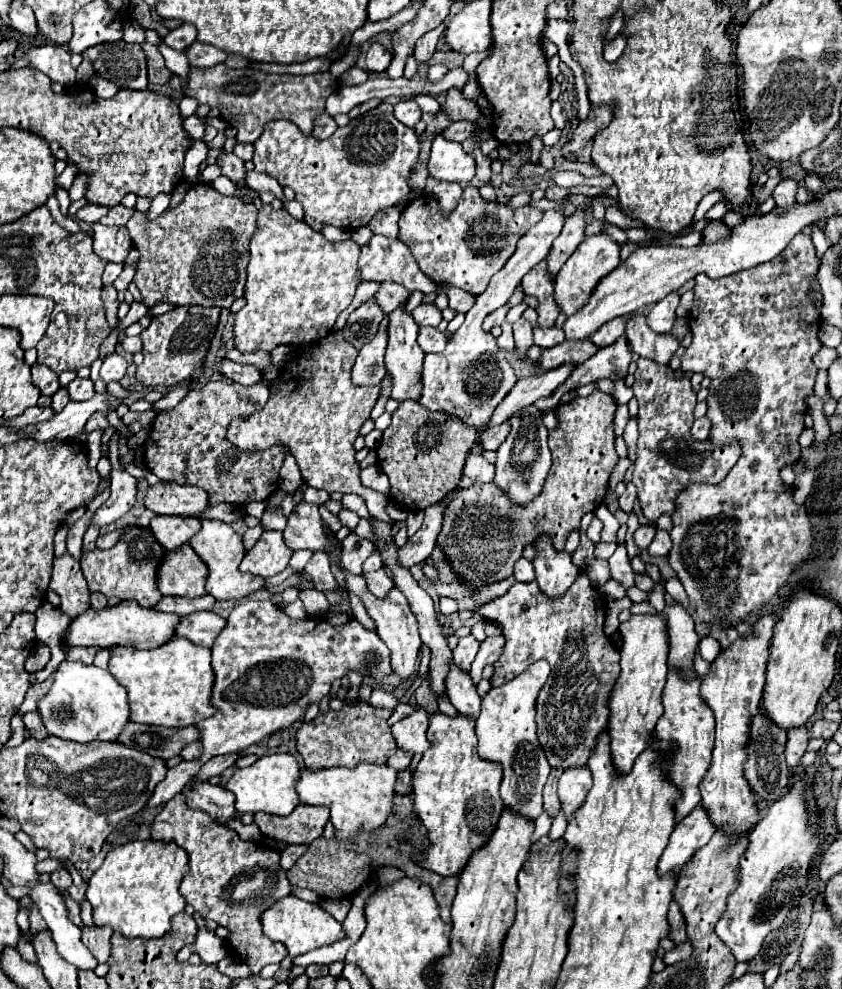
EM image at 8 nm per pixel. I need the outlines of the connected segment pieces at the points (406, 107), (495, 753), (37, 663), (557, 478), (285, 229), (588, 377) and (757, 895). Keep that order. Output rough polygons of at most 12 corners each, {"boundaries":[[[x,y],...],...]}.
{"boundaries":[[[400,102],[394,116],[404,126],[414,126],[422,118],[416,102]],[[550,666],[490,688],[478,754],[504,768],[504,806],[536,820],[550,764],[536,698]],[[40,644],[26,660],[30,673],[43,669],[51,658],[50,648]],[[616,400],[556,408],[540,496],[450,496],[438,546],[466,582],[510,576],[540,530],[568,532],[606,496]],[[258,212],[240,352],[324,338],[360,284],[354,240]],[[628,338],[598,350],[578,364],[550,396],[538,398],[540,412],[554,410],[564,392],[598,378],[628,374]],[[806,782],[768,808],[716,934],[738,962],[798,904],[822,836]]]}

